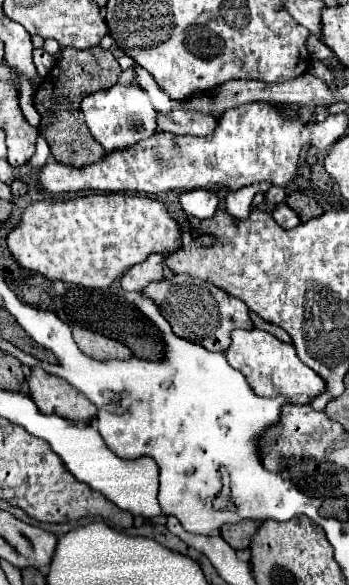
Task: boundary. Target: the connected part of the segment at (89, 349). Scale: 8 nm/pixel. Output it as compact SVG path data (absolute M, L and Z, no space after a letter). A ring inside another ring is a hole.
M73 328L73 340L77 342L79 350L95 360L129 360L131 350L123 346L117 340L105 338L97 332L91 332L87 328Z

